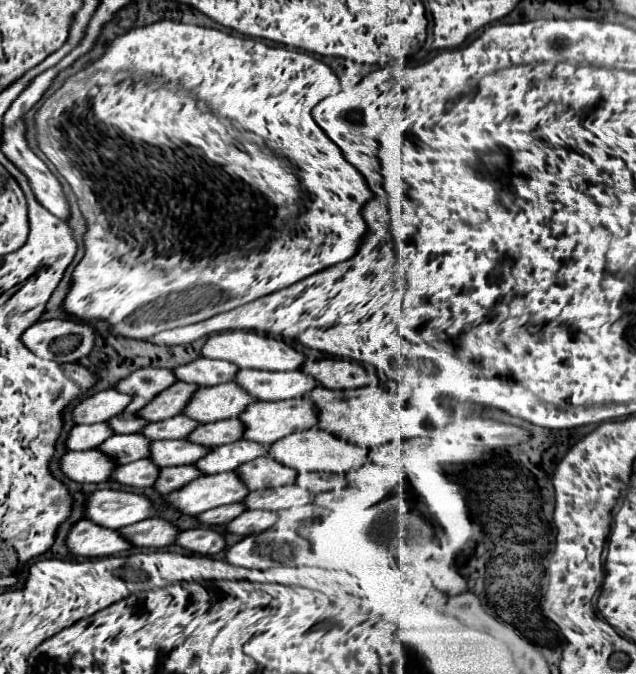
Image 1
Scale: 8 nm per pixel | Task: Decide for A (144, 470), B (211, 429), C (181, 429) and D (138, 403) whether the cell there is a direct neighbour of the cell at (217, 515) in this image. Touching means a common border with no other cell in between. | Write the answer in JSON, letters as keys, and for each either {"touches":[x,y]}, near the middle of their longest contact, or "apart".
{"A":"apart","B":"apart","C":"apart","D":"apart"}

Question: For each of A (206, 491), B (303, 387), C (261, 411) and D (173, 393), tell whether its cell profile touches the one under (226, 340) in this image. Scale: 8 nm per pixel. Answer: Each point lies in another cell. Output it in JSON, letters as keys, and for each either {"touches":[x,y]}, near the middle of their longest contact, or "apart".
{"A":"apart","B":{"touches":[269,370]},"C":"apart","D":"apart"}

